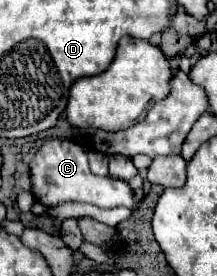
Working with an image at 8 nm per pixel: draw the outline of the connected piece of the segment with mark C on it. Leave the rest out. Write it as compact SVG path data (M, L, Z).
M60 139L46 141L36 151L36 155L30 163L30 177L32 177L34 197L50 209L54 209L62 203L90 203L100 209L114 209L114 207L134 209L140 203L134 189L126 181L94 175L88 167L86 149L76 141L60 141Z

